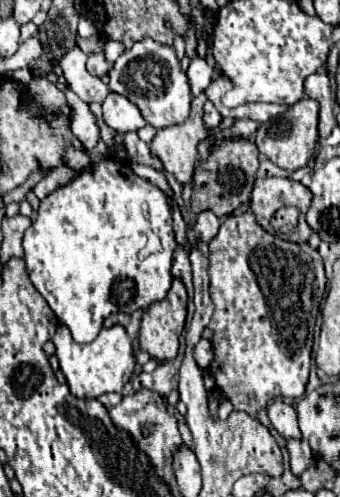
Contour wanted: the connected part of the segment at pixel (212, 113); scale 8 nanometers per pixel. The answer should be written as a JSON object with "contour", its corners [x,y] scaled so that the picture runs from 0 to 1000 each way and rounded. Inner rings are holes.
{"contour":[[[609,201],[603,209],[597,209],[597,245],[603,245],[603,254],[615,254],[615,258],[626,258],[626,254],[638,254],[644,245],[650,245],[650,229],[638,225],[638,217],[626,213],[626,205],[621,201]]]}

